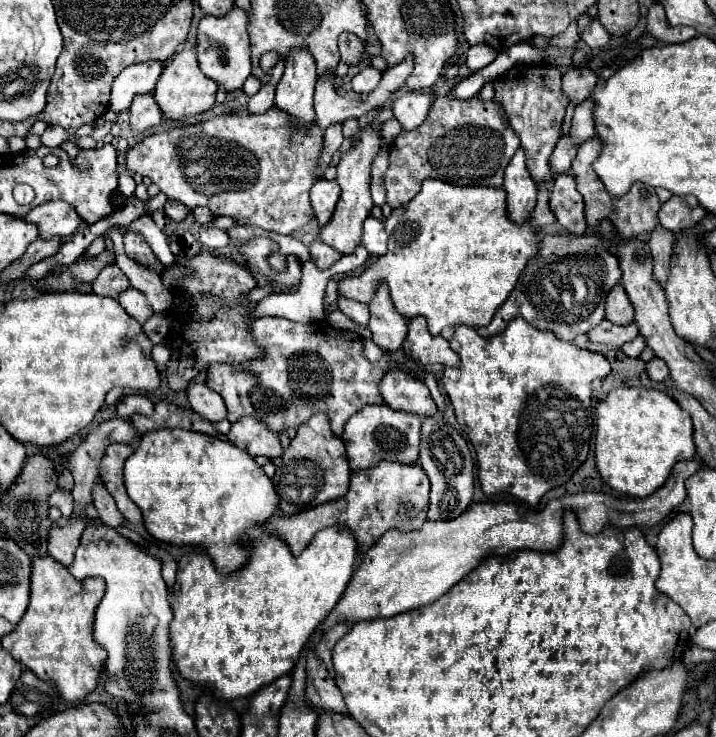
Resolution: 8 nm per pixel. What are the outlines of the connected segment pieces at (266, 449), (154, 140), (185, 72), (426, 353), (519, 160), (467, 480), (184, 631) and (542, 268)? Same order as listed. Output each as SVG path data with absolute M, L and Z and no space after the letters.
M241 417L237 423L231 425L227 433L227 441L231 441L235 447L247 451L251 457L265 455L269 459L281 457L283 447L279 441L279 435L271 431L263 421Z
M407 57L405 63L385 71L377 89L365 101L341 97L333 87L335 73L319 75L315 85L317 119L311 125L311 133L275 107L261 115L217 115L195 125L181 125L145 137L127 151L125 169L151 179L167 199L181 201L189 209L209 207L213 215L227 215L237 225L255 225L289 235L315 217L309 189L319 179L315 171L319 167L325 129L383 107L389 95L403 85L411 69L413 61Z
M197 47L175 53L171 63L165 65L155 87L157 105L161 107L167 119L183 119L187 115L197 115L207 111L215 103L215 93L217 93L217 83L211 81L207 75L203 75L203 71L199 69Z
M417 315L413 319L407 321L409 333L409 345L411 345L411 355L421 363L421 365L451 365L457 367L459 365L459 355L449 347L447 339L443 337L433 337L427 331L427 321L425 317Z
M519 147L505 169L507 211L513 221L525 221L537 203L537 185L525 165L525 149Z
M443 415L423 417L421 425L421 451L419 461L431 479L431 499L429 499L429 521L451 521L459 517L473 501L475 489L475 463L467 441L459 431L455 431Z
M333 525L321 529L301 555L293 555L289 545L275 533L249 539L247 561L241 569L225 575L219 573L213 559L205 551L189 551L181 557L177 569L177 585L173 587L173 621L171 645L173 661L179 673L207 685L219 699L249 697L263 685L273 683L281 675L291 673L307 639L321 625L325 615L341 599L357 563L357 541L349 527Z
M545 235L539 253L521 273L513 293L497 309L489 327L477 329L483 337L503 333L511 319L521 315L537 329L551 331L563 341L573 341L581 333L589 333L605 321L605 297L621 279L617 257L605 249L595 235Z

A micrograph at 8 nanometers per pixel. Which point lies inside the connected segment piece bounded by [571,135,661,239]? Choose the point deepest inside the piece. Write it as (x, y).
(637, 214)

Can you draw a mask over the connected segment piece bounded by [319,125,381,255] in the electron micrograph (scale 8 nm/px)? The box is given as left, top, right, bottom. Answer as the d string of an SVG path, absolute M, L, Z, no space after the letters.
M367 125L361 129L361 133L355 139L355 143L351 145L351 149L347 149L337 163L337 183L341 185L341 199L337 203L337 209L335 209L329 225L325 225L321 229L319 237L323 243L331 245L333 249L337 249L343 255L351 253L361 243L363 221L369 217L369 211L373 207L369 183L371 183L371 165L379 153L379 149L381 149L381 133L375 131L373 125Z

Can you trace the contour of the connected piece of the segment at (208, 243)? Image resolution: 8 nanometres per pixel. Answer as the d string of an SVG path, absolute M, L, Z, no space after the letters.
M203 229L199 233L199 241L205 249L209 251L219 251L223 247L227 247L229 243L229 233L223 229Z

